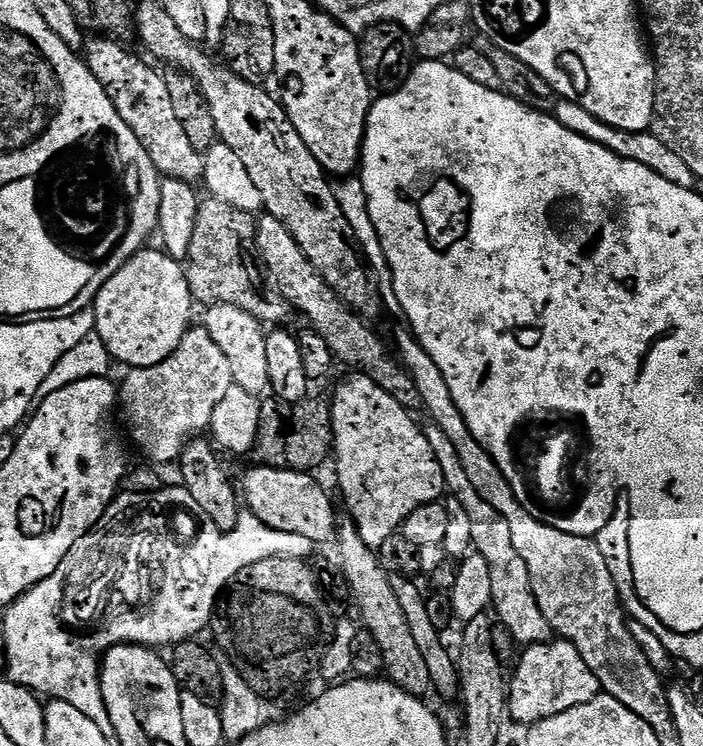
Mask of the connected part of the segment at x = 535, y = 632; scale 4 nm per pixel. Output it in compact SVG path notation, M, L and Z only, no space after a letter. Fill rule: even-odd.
M507 534L486 537L482 555L486 557L490 566L491 607L494 612L496 608L495 615L498 617L499 623L504 624L521 645L527 646L547 641L550 636L548 623L532 593L527 564L523 561L522 555L516 551L511 538Z

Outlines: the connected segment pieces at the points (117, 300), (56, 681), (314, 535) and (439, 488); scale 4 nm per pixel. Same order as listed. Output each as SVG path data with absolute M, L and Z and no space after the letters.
M141 250L136 253L131 260L112 275L109 275L101 286L100 293L96 296L94 311L96 314L95 331L105 343L111 359L128 364L129 369L149 368L166 358L182 342L182 338L187 334L192 320L192 304L194 297L192 295L192 286L188 283L185 269L180 268L180 264L175 255L164 252L148 252Z
M6 612L3 647L8 650L7 679L28 688L41 697L65 700L70 706L82 710L99 728L111 729L112 723L104 705L104 696L96 696L96 682L101 676L80 672L80 648L68 644L73 633L67 636L48 636L48 620L16 620L16 612Z
M252 466L244 480L242 496L248 499L247 507L266 527L275 531L297 532L315 542L328 542L337 531L338 513L328 505L327 494L312 479L307 472Z
M356 374L353 377L330 396L334 464L336 460L336 476L344 491L347 515L356 524L366 546L380 550L401 531L404 519L418 510L418 506L435 504L441 499L440 495L446 492L444 471L432 453L433 441L420 433L419 426L408 417L409 409L386 394L386 390L382 390L382 386L374 383L369 376Z

